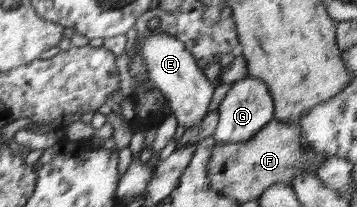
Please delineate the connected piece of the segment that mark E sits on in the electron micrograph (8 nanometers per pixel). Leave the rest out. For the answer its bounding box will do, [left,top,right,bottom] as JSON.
[139,32,215,129]

